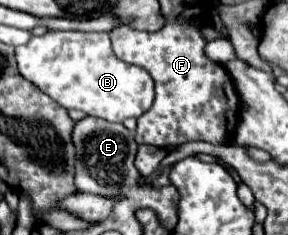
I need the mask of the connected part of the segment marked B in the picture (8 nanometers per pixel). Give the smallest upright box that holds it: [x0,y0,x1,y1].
[16,31,154,123]

